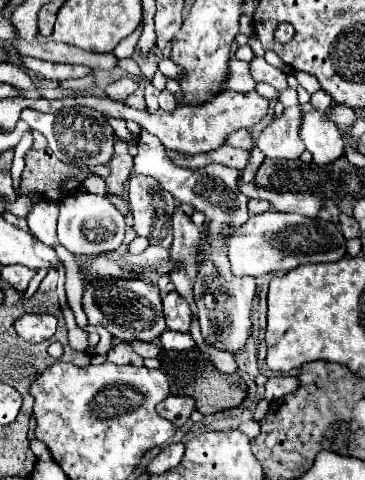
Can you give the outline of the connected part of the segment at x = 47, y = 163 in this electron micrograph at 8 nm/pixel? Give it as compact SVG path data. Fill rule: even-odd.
M33 132L35 136L35 144L33 148L25 154L25 170L21 174L21 182L19 182L19 194L21 196L27 196L27 194L37 194L41 196L43 200L49 200L49 202L61 202L65 196L77 192L83 182L91 176L97 176L95 172L87 170L87 168L75 168L75 166L69 166L69 164L63 164L55 158L55 154L51 154L49 146L47 146L47 140L43 134L39 132Z

